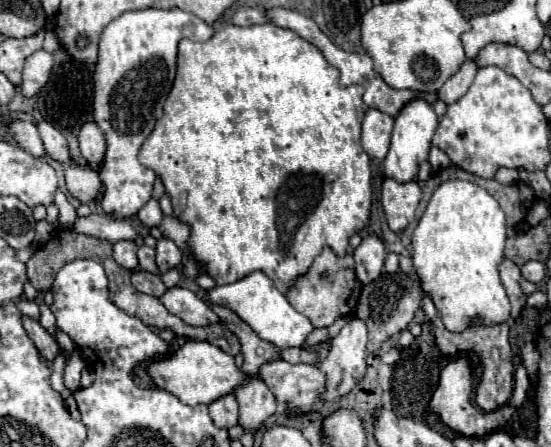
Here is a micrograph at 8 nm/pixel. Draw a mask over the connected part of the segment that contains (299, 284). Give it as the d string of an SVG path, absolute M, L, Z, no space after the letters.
M324 249L314 259L310 271L292 283L286 297L296 311L304 313L314 323L314 327L328 327L338 317L346 317L346 315L354 313L354 307L360 297L360 289L362 289L362 285L356 281L352 255L336 257L332 253L332 249Z

